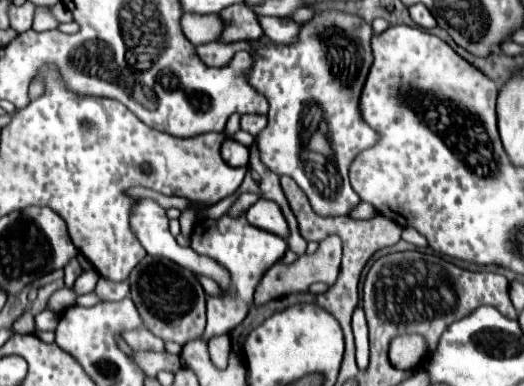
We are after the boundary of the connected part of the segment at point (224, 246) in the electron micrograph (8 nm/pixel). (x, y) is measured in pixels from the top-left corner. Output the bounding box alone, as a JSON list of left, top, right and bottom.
[191,214,287,340]

